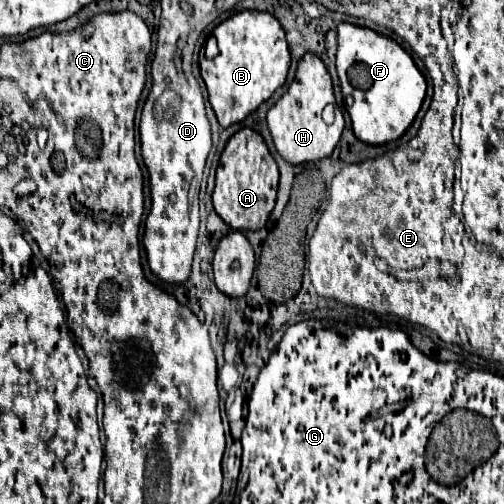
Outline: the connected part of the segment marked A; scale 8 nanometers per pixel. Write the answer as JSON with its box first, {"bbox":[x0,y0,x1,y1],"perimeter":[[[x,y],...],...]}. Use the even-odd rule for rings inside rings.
{"bbox":[213,127,279,231],"perimeter":[[[249,127],[237,131],[227,141],[217,167],[217,181],[213,191],[213,207],[217,215],[231,229],[239,229],[239,231],[263,229],[275,207],[277,187],[279,187],[279,169],[263,137]]]}

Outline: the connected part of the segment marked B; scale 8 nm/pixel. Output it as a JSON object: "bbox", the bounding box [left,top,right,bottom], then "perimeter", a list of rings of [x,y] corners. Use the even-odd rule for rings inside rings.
{"bbox":[199,11,291,127],"perimeter":[[[239,11],[217,25],[213,35],[219,41],[219,55],[211,61],[201,55],[199,69],[219,125],[229,127],[243,121],[285,83],[291,57],[281,23],[263,11]]]}

